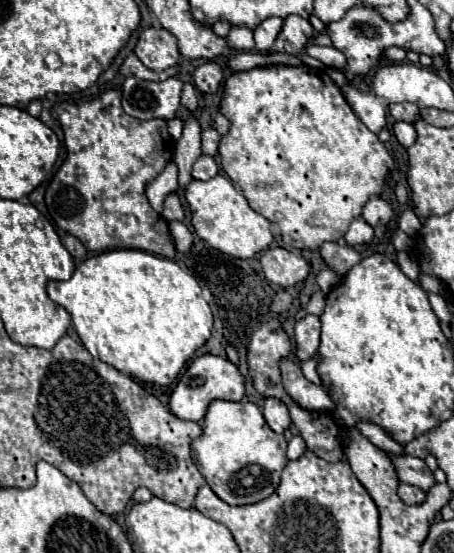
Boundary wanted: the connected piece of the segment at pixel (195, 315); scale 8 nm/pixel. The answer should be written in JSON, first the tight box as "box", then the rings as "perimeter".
{"box":[46,249,212,385],"perimeter":[[[114,249],[114,251],[102,251],[98,255],[92,255],[84,263],[80,263],[76,267],[76,271],[72,273],[72,277],[68,281],[50,281],[46,289],[48,289],[48,297],[52,301],[60,303],[70,313],[72,323],[74,323],[74,329],[76,329],[80,341],[84,343],[84,347],[90,351],[90,355],[94,359],[100,359],[100,361],[116,367],[118,371],[122,371],[122,373],[126,373],[130,377],[136,377],[140,381],[146,381],[146,383],[170,385],[178,377],[178,373],[182,371],[182,367],[192,359],[192,355],[196,353],[196,349],[202,347],[210,339],[210,333],[212,333],[212,311],[210,311],[208,303],[202,297],[202,289],[200,289],[198,281],[190,273],[186,273],[184,269],[180,269],[174,261],[170,261],[166,257],[158,257],[158,255],[146,253],[146,251],[140,251],[140,249]]]}

